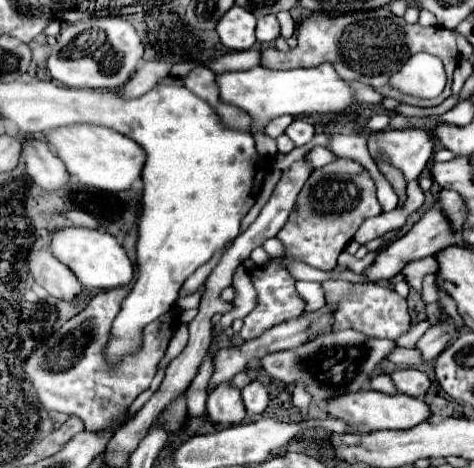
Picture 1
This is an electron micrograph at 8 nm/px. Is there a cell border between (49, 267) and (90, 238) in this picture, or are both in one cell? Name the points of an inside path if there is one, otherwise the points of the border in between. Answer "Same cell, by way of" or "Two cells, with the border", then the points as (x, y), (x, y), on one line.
Two cells, with the border (49, 248), (52, 255), (60, 263), (70, 268), (70, 271), (80, 281), (83, 288)

